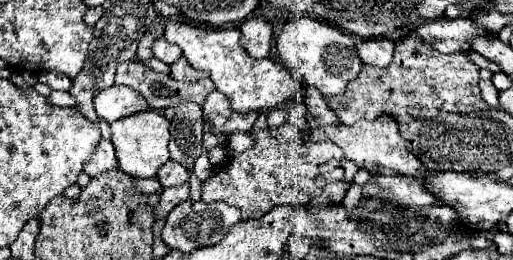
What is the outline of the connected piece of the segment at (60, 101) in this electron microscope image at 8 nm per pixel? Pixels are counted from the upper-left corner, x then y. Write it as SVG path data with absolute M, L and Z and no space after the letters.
M52 92L50 96L48 96L48 102L52 104L52 106L68 106L68 108L74 108L76 104L74 104L74 100L72 100L72 96L68 94L68 92Z

